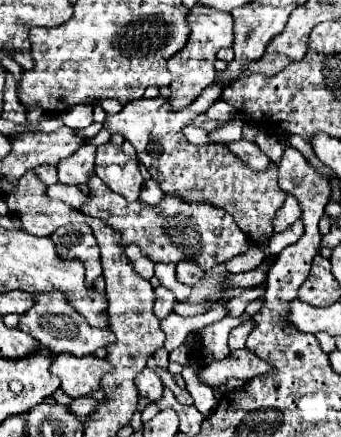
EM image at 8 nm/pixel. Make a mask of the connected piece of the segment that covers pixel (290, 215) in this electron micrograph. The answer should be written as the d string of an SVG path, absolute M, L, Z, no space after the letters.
M287 195L285 205L279 209L279 213L277 213L277 215L275 215L275 219L273 219L275 233L285 231L285 229L287 229L287 227L291 227L299 217L301 217L301 211L299 211L297 199L295 199L293 195Z

